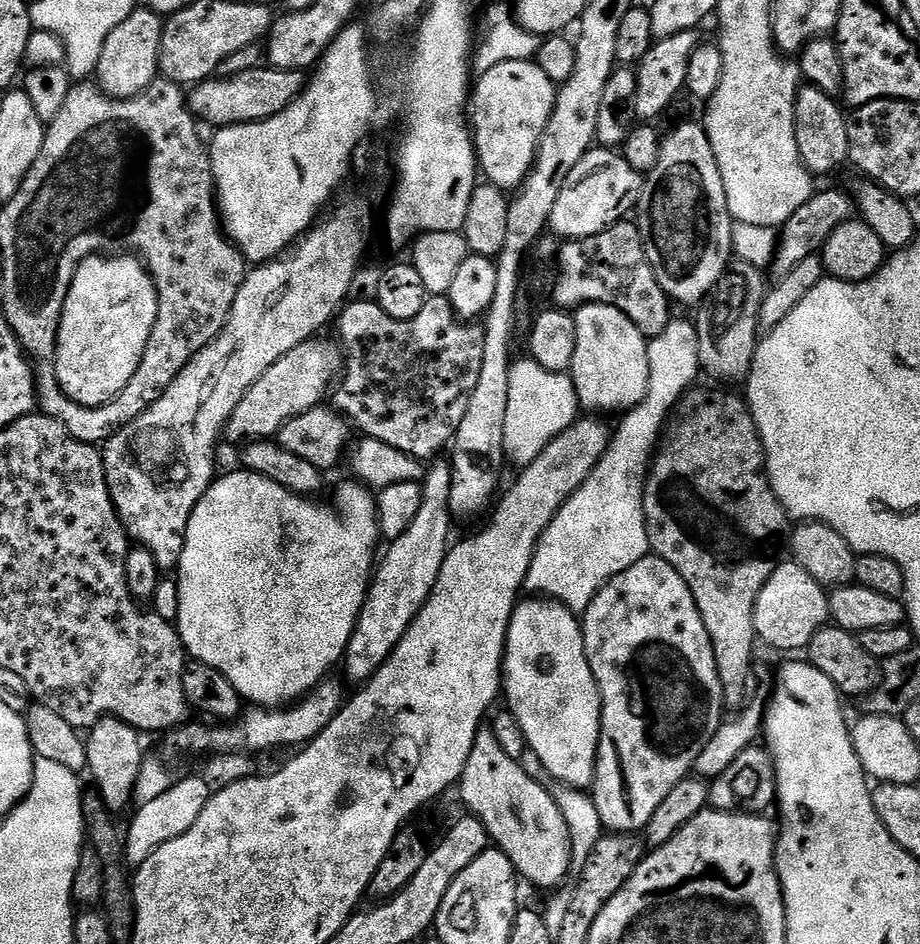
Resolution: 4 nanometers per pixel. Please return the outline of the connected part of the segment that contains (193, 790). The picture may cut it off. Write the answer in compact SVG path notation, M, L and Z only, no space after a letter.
M194 774L188 778L180 778L161 796L139 805L136 810L138 812L124 836L125 861L131 867L137 868L159 845L164 845L167 841L180 837L186 830L190 830L210 796L208 785L201 775Z

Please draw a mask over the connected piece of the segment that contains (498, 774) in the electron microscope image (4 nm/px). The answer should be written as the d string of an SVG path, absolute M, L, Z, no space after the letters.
M480 730L476 733L476 741L470 750L470 758L460 775L458 789L469 813L482 822L488 831L489 841L499 851L508 857L508 863L532 884L540 888L552 888L563 878L568 864L570 865L570 841L568 830L560 809L554 806L553 795L547 792L533 777L524 771L517 761L510 759L498 746L490 730Z

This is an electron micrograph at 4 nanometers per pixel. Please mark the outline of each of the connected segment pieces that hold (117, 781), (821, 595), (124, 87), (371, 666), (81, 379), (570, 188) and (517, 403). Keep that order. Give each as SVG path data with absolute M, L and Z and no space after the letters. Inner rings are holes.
M105 716L103 720L93 724L86 732L86 758L88 766L87 775L92 775L95 791L99 792L104 805L109 812L120 814L133 799L135 782L138 780L139 770L146 757L142 745L141 733L137 732L131 724L122 722L117 716Z
M780 562L768 576L752 607L752 624L756 635L772 648L792 652L795 648L807 649L810 638L829 623L828 596L825 585L819 584L802 566Z
M143 6L135 8L126 22L114 26L110 38L106 38L106 46L102 46L102 58L98 58L94 73L100 91L114 100L129 100L149 88L158 76L158 46L163 29L161 16Z
M437 459L433 468L425 471L422 481L422 506L410 522L410 530L387 545L388 553L375 565L368 586L368 597L356 619L356 632L344 652L342 669L352 680L363 682L371 678L384 660L395 650L398 642L411 626L412 619L432 593L434 582L442 570L444 553L450 547L448 540L448 502L452 465L447 459ZM384 560L384 561L383 561Z
M97 254L88 256L78 266L78 270L72 275L72 285L66 294L66 302L64 309L60 315L60 329L56 335L56 358L54 367L56 369L56 382L60 385L60 389L69 396L75 404L81 404L87 408L103 408L108 404L124 387L130 382L130 378L134 378L134 370L138 370L138 366L142 362L142 354L148 345L150 334L154 330L154 322L158 316L158 296L156 287L152 281L152 275L143 263L137 257L131 254Z
M593 146L588 153L566 174L558 198L554 198L554 210L550 210L548 228L561 241L581 240L594 234L602 234L610 226L619 224L635 209L640 200L640 188L644 176L633 168L612 168L609 149Z
M530 358L513 359L508 369L508 397L504 419L504 452L542 451L551 440L558 438L575 424L581 411L580 399L576 397L571 375L551 372Z

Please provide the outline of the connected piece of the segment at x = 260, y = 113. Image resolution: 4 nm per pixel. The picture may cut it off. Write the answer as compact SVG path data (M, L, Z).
M261 66L242 70L227 78L209 78L195 85L187 93L186 103L197 121L213 124L213 129L229 128L231 124L253 124L255 120L268 120L286 110L294 98L304 91L304 72Z

